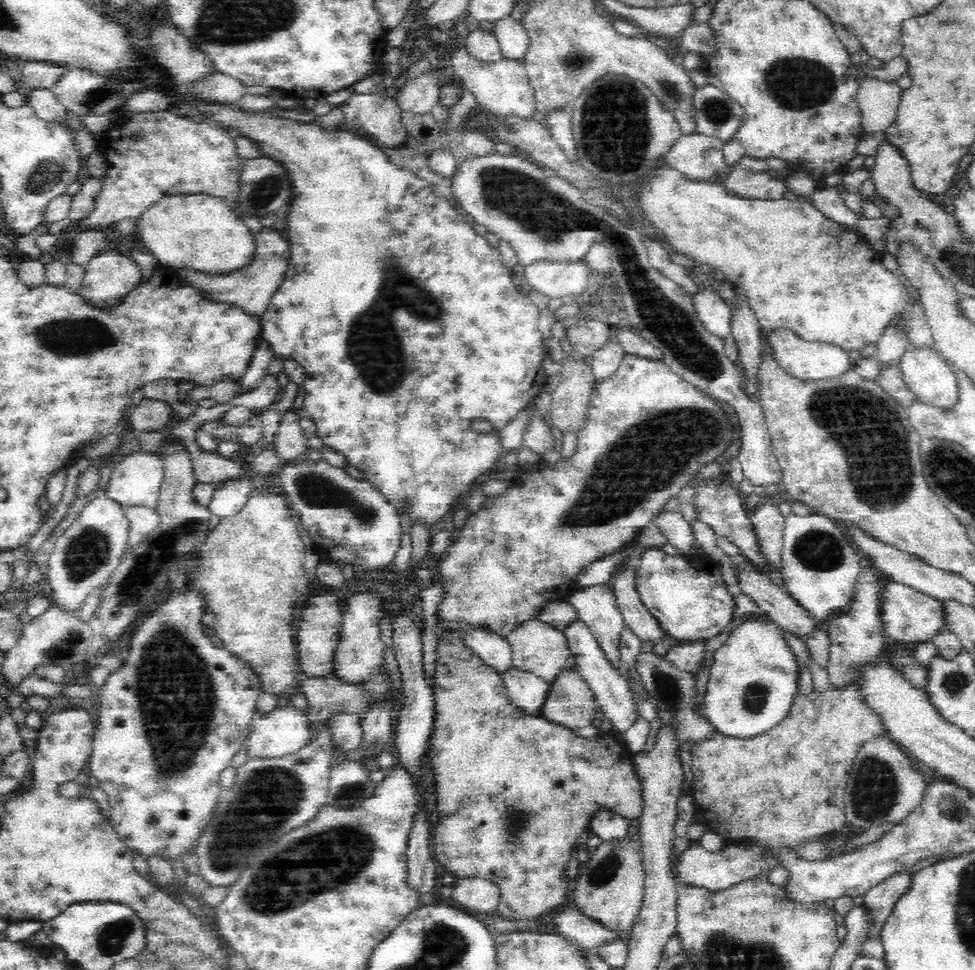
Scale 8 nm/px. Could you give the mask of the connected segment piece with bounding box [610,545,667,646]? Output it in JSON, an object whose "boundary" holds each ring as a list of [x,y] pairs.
{"boundary":[[[639,545],[632,558],[624,565],[624,568],[614,576],[610,583],[612,591],[616,595],[618,607],[625,626],[640,639],[641,642],[652,642],[656,646],[666,638],[666,633],[660,627],[657,619],[646,609],[641,596],[637,592],[636,571],[641,564],[641,558],[647,552],[647,548]]]}

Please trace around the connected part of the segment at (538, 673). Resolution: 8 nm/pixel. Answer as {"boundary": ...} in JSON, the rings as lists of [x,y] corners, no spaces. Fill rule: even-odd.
{"boundary":[[[540,620],[524,622],[505,639],[512,649],[512,667],[535,674],[536,677],[552,686],[559,674],[566,668],[571,656],[566,635]]]}

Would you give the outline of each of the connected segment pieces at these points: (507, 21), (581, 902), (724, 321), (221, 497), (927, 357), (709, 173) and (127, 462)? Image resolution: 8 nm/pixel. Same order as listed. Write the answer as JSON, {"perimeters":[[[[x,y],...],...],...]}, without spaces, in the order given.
{"perimeters":[[[[512,15],[494,23],[493,33],[499,40],[505,58],[524,61],[531,40],[523,24],[518,23]]],[[[634,828],[628,830],[624,838],[602,841],[583,865],[581,874],[576,877],[576,888],[571,892],[571,904],[610,930],[628,932],[632,929],[641,911],[647,885],[642,847],[640,831],[634,832]]],[[[706,289],[693,298],[696,314],[702,324],[714,335],[724,340],[731,334],[732,309],[724,303],[720,295]]],[[[248,479],[228,481],[214,494],[214,498],[208,506],[211,514],[216,514],[220,519],[238,514],[248,502],[254,488],[254,484]]],[[[930,347],[908,348],[898,363],[902,378],[918,401],[943,409],[956,406],[959,399],[957,375],[940,351]]],[[[696,133],[684,135],[680,142],[665,156],[664,163],[670,168],[682,172],[692,181],[712,180],[718,172],[726,169],[723,146],[724,142],[718,138]]],[[[163,447],[154,452],[139,450],[125,456],[122,462],[111,466],[111,477],[104,496],[119,502],[126,509],[129,507],[144,506],[157,508],[159,503],[159,490],[163,484],[165,464],[163,464]]]]}

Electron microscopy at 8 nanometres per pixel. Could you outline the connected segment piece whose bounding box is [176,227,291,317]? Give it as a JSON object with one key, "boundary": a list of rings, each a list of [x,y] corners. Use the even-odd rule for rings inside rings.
{"boundary":[[[264,227],[255,235],[255,239],[255,258],[243,269],[223,275],[198,272],[188,267],[176,271],[184,282],[199,288],[208,298],[216,302],[226,302],[234,306],[240,306],[248,314],[261,317],[287,273],[291,257],[291,244],[285,234],[285,229],[281,227]]]}

